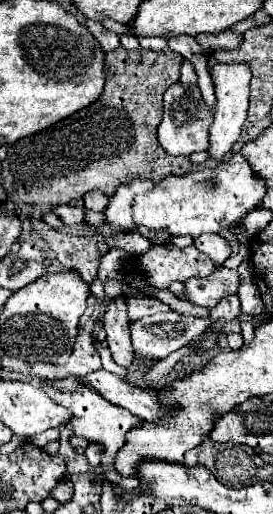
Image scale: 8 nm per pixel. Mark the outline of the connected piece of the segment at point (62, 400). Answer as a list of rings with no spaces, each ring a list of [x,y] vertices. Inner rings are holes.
[[[42,386],[42,388],[48,392],[48,396],[54,402],[66,406],[74,414],[74,418],[70,420],[70,426],[72,426],[72,432],[76,436],[84,436],[88,442],[100,442],[100,444],[104,444],[106,450],[102,454],[102,466],[106,470],[112,470],[114,456],[122,448],[122,444],[124,444],[126,432],[130,428],[138,426],[140,424],[140,418],[134,416],[134,414],[130,414],[130,412],[126,412],[124,408],[118,408],[114,404],[108,404],[98,392],[94,392],[92,388],[86,388],[86,386],[78,386],[74,392],[60,392],[60,390],[48,388],[48,386]]]

